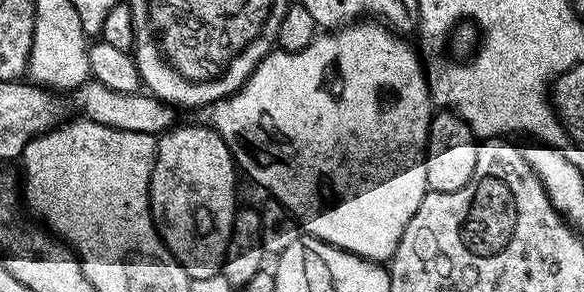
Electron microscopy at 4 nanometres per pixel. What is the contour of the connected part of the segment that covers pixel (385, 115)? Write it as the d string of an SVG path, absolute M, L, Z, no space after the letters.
M355 20L329 32L319 33L303 50L271 49L235 94L210 103L204 110L207 118L205 121L230 149L237 169L241 173L243 170L256 185L263 186L273 201L285 206L287 215L293 221L295 218L305 233L379 264L389 263L408 220L412 220L416 208L420 208L420 200L424 200L428 192L424 176L424 151L432 117L432 99L427 71L418 63L417 52L406 42L409 41L403 35L391 30L381 21Z

